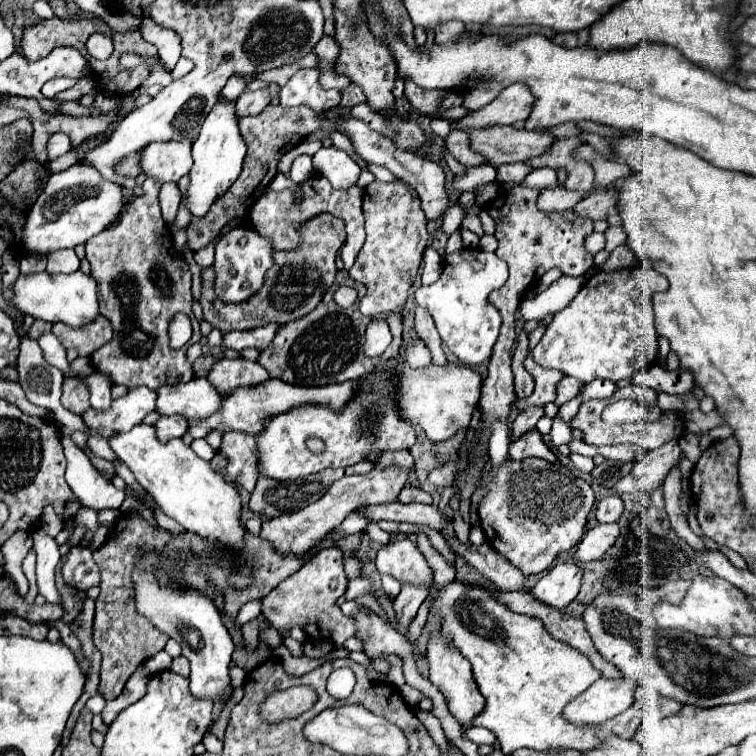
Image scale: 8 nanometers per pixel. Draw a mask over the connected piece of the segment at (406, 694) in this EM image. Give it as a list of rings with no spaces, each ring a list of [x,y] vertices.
[[[404,684],[398,692],[400,692],[400,696],[406,700],[406,704],[410,704],[410,706],[416,706],[416,704],[422,700],[422,692],[418,692],[416,688],[412,688],[412,686],[408,686],[408,684]]]

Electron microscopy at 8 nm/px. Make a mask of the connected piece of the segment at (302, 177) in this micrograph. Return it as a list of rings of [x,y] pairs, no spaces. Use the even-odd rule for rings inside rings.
[[[303,154],[294,160],[292,170],[290,170],[288,176],[290,176],[295,183],[300,184],[310,177],[312,171],[312,157]]]

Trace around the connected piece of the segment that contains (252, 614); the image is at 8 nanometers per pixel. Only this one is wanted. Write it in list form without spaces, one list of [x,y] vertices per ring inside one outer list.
[[[262,599],[246,603],[236,616],[236,624],[243,625],[246,622],[257,618],[261,614]]]

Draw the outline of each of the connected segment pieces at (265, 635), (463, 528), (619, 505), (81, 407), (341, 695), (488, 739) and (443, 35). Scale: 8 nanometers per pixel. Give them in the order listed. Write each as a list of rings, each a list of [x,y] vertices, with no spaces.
[[[269,626],[265,630],[261,631],[259,637],[266,645],[272,647],[273,649],[277,648],[278,646],[280,646],[280,644],[283,643],[283,638],[281,637],[281,634],[272,626]]]
[[[460,516],[454,518],[454,532],[456,532],[456,538],[458,538],[460,542],[468,544],[468,532],[470,532],[470,526],[468,526]]]
[[[604,496],[596,506],[596,520],[598,522],[616,522],[624,512],[624,502],[620,496]]]
[[[66,378],[64,380],[64,394],[62,394],[62,406],[64,408],[68,408],[74,414],[82,414],[90,408],[88,396],[90,396],[90,392],[82,380],[78,380],[78,378]]]
[[[338,668],[328,676],[328,684],[326,690],[332,698],[336,700],[344,700],[352,694],[352,688],[356,684],[356,676],[350,668]]]
[[[470,728],[470,730],[464,730],[464,736],[468,738],[468,740],[472,740],[474,744],[494,744],[496,742],[496,738],[494,738],[494,734],[492,732],[488,732],[486,728]]]
[[[454,20],[450,24],[438,24],[438,28],[434,28],[438,44],[444,44],[448,40],[456,40],[462,32],[464,32],[464,24],[458,20]]]

